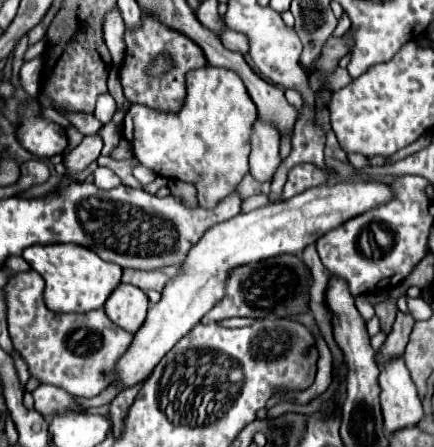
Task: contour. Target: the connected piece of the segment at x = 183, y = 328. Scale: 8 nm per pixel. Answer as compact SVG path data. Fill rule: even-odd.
M339 181L335 185L311 187L287 201L269 203L249 213L239 213L229 221L213 225L205 237L199 239L195 247L187 253L179 273L163 287L161 299L149 305L147 319L135 333L135 339L127 353L115 365L115 385L127 389L141 383L151 375L155 365L173 349L173 345L185 337L195 323L223 297L223 285L227 283L227 273L235 265L249 265L253 261L263 261L275 255L293 253L299 255L307 245L315 243L323 233L333 227L343 225L351 217L363 215L373 207L385 205L395 197L391 185L367 181Z

